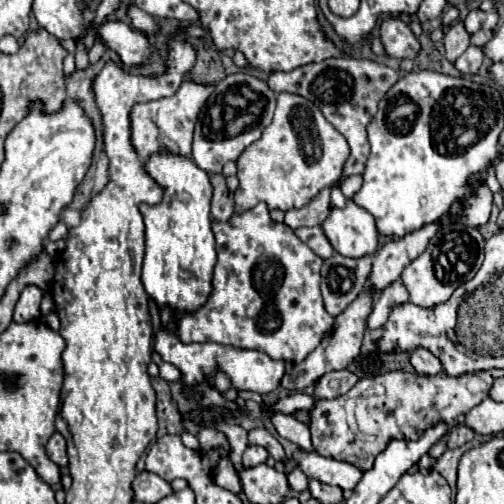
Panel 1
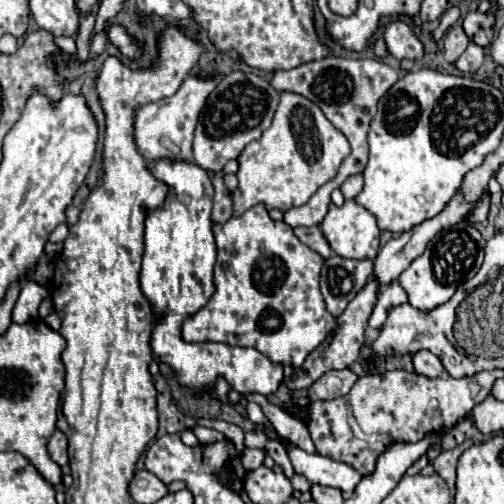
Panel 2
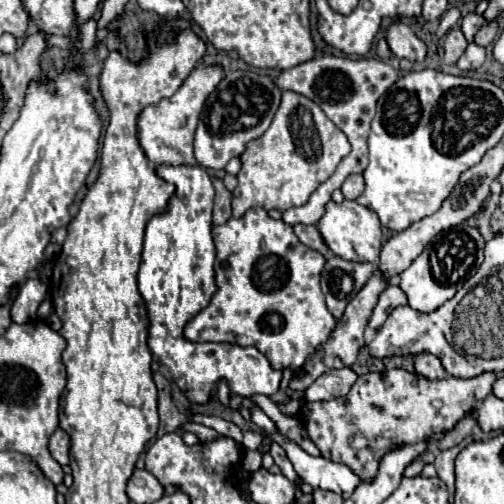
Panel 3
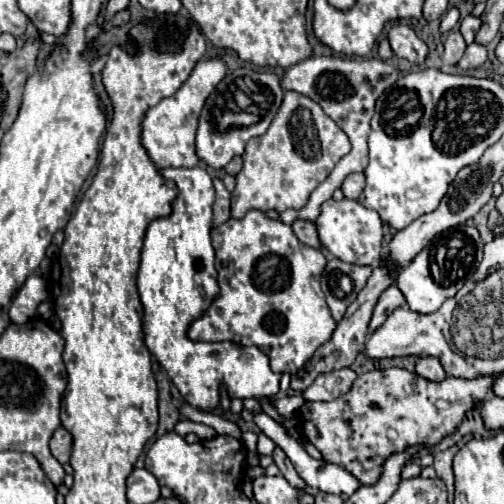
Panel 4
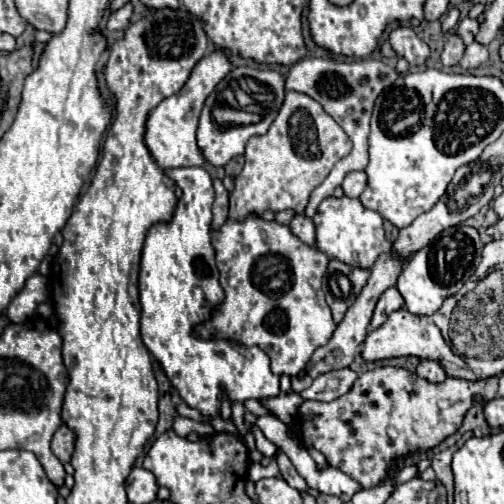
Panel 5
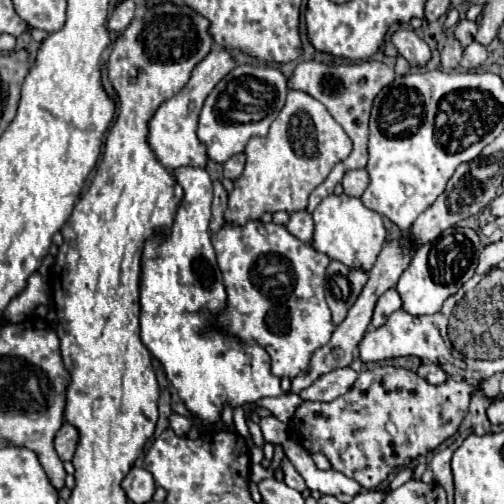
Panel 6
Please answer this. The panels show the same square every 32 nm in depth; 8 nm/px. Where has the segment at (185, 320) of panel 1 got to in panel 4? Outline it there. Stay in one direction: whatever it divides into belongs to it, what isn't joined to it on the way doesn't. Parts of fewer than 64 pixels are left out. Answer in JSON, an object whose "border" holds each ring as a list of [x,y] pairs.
{"border":[[[258,210],[248,212],[242,220],[230,218],[220,228],[214,228],[212,244],[216,250],[220,298],[216,298],[210,310],[190,326],[188,336],[206,342],[228,340],[242,346],[258,346],[262,352],[268,352],[266,356],[270,358],[274,372],[296,374],[310,360],[316,348],[330,340],[336,328],[326,306],[324,292],[320,290],[320,278],[326,266],[324,252],[308,248],[296,238],[290,226],[280,224],[280,220],[270,220]]]}

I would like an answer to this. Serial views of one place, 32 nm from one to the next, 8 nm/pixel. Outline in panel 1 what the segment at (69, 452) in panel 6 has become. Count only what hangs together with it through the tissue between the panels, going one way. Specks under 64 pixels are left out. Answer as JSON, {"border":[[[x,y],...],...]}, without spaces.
{"border":[[[54,432],[52,438],[46,444],[46,452],[50,460],[58,466],[68,466],[68,456],[66,456],[66,440],[60,432]]]}

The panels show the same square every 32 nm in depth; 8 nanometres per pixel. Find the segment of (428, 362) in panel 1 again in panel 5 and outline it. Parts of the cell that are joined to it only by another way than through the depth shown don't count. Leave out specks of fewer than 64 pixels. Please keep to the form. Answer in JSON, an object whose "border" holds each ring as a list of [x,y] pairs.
{"border":[[[422,360],[416,368],[416,374],[420,378],[426,378],[428,382],[434,382],[434,384],[446,380],[446,372],[440,368],[438,362],[432,362],[432,360]]]}

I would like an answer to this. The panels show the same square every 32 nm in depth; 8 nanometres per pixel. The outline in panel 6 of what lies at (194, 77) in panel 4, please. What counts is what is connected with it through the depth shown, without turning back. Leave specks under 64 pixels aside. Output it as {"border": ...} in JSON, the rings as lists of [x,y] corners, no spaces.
{"border":[[[214,48],[194,70],[188,84],[170,100],[166,100],[150,120],[150,136],[148,142],[156,154],[156,158],[170,170],[192,166],[192,168],[206,168],[208,154],[206,146],[198,140],[196,128],[198,128],[198,116],[200,108],[206,100],[206,96],[212,92],[212,88],[236,66],[230,50],[226,48]]]}

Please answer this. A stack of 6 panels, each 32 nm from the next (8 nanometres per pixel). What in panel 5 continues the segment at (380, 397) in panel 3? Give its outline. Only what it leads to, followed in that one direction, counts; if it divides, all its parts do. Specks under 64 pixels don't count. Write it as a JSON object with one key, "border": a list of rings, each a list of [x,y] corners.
{"border":[[[374,368],[364,372],[350,392],[332,402],[304,402],[298,408],[294,428],[306,448],[320,450],[330,466],[358,480],[362,488],[372,488],[388,476],[394,460],[436,448],[452,436],[474,396],[484,394],[484,384],[484,380],[468,382],[458,378],[432,384],[404,368]]]}

